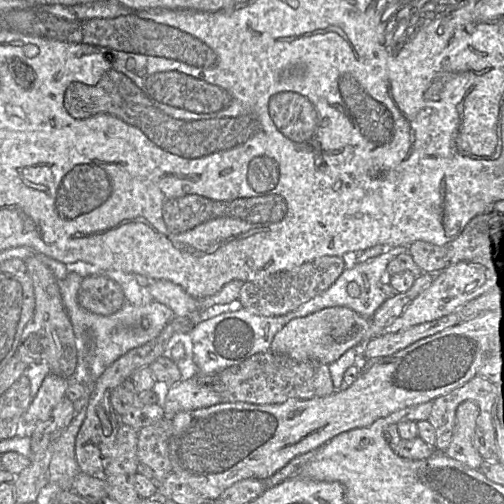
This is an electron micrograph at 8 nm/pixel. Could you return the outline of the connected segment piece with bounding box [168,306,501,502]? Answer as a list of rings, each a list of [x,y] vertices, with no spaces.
[[[490,307],[472,319],[420,339],[390,356],[366,360],[353,384],[328,396],[306,400],[292,398],[280,404],[266,405],[222,401],[209,407],[178,412],[171,419],[172,434],[168,441],[172,473],[202,498],[214,502],[233,484],[245,479],[266,480],[295,457],[320,448],[341,433],[368,427],[397,410],[432,402],[448,394],[477,375],[488,358],[488,344],[500,323],[500,307]]]

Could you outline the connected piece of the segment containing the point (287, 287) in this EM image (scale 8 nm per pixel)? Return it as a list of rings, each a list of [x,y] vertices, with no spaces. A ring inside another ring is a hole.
[[[323,256],[292,270],[244,282],[240,289],[238,305],[251,313],[266,317],[284,315],[328,289],[344,271],[345,266],[342,256]]]

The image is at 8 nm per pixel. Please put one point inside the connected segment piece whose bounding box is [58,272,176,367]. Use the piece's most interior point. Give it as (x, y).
(131, 326)

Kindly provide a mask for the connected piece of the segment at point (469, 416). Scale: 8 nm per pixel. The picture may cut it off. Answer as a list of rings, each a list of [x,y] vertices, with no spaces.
[[[472,400],[462,402],[456,409],[453,435],[445,455],[471,469],[479,469],[482,457],[473,445],[479,409]]]

